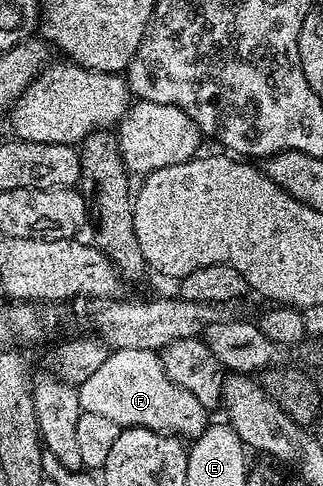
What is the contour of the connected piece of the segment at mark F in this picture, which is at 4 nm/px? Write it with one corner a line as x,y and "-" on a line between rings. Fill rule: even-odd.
125,348
111,350
105,364
82,382
79,387
79,408
82,413
93,416
105,416
121,428
144,426
158,434
170,434
184,440
194,440
201,436
209,425
208,407
185,392
165,375
160,355
153,350

